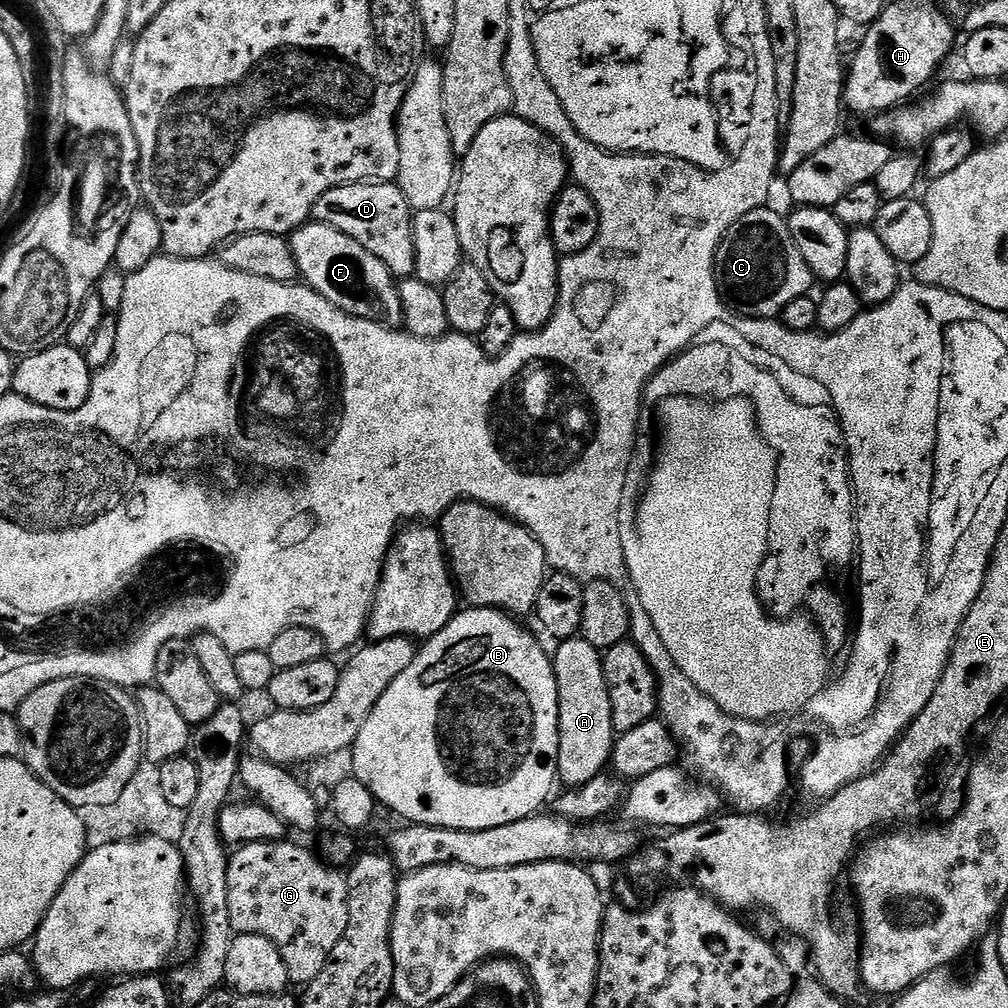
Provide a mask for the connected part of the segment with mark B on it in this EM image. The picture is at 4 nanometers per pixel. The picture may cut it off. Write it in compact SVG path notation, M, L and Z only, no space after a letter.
M465 607L457 611L451 622L438 634L427 637L419 645L414 662L390 682L390 690L378 698L362 734L352 743L350 757L356 779L368 787L377 805L389 808L401 816L408 824L425 824L435 828L454 830L490 830L494 826L506 826L527 816L537 815L540 808L553 795L552 787L558 784L558 750L560 749L560 707L558 706L558 682L554 674L552 656L523 628L509 613L498 608Z

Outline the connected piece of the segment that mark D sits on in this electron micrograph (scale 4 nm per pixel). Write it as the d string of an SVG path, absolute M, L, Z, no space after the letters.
M365 182L343 184L341 188L322 194L316 203L315 219L322 224L342 230L346 238L354 238L358 246L366 246L378 262L382 262L397 278L412 278L416 274L416 251L414 250L414 210L406 202L396 182Z

